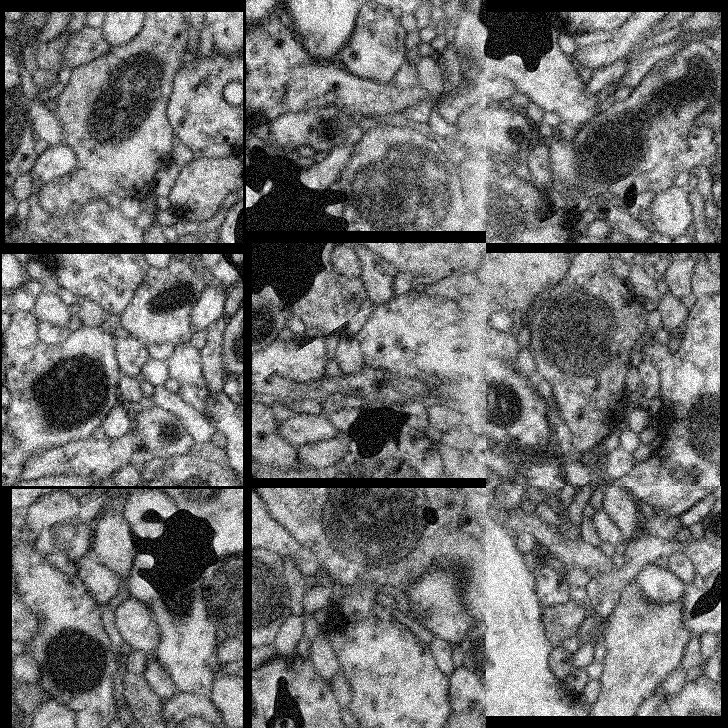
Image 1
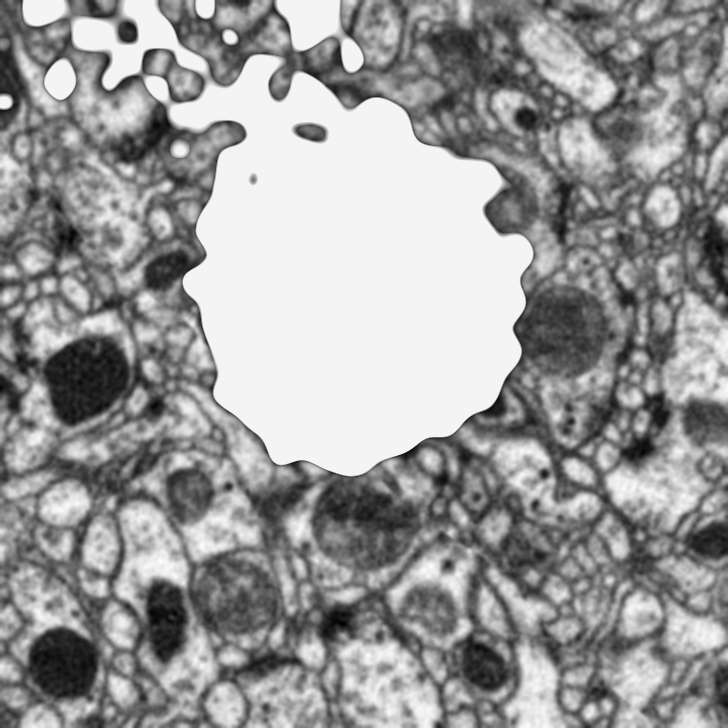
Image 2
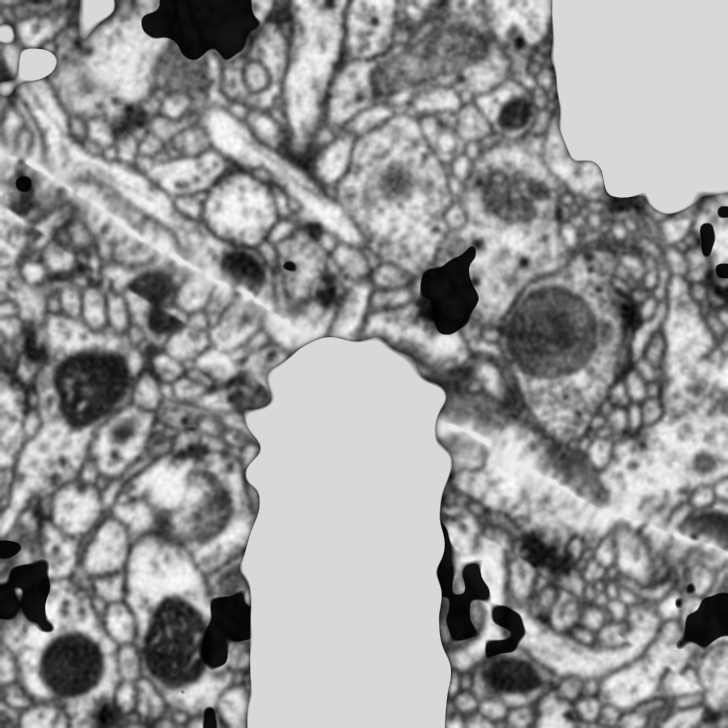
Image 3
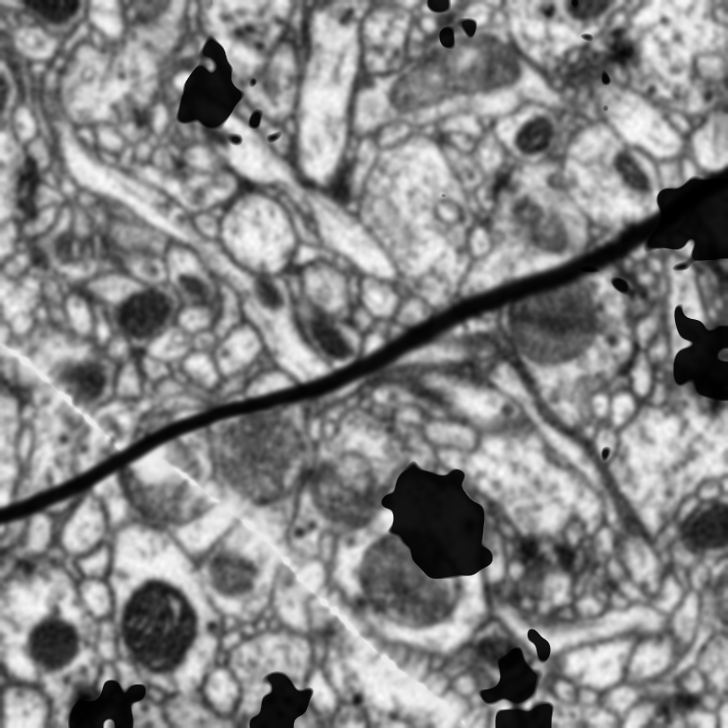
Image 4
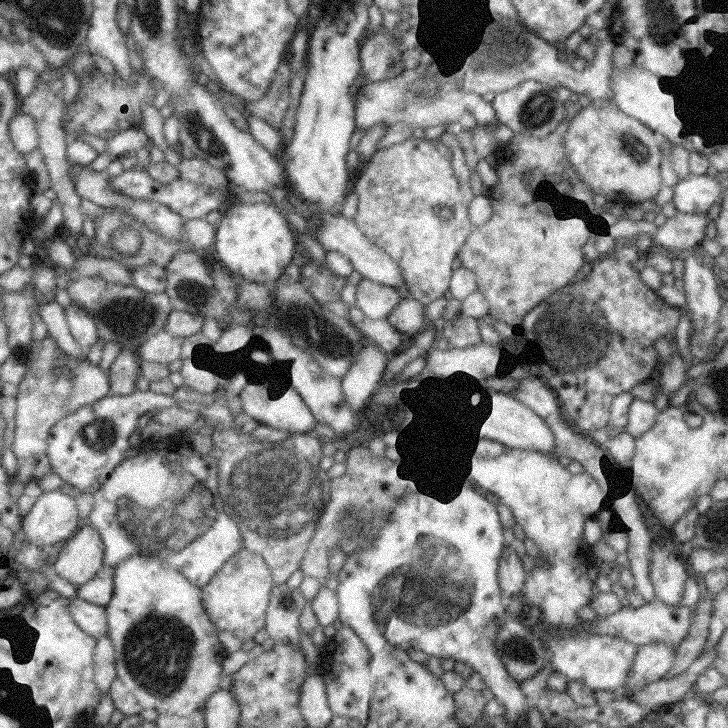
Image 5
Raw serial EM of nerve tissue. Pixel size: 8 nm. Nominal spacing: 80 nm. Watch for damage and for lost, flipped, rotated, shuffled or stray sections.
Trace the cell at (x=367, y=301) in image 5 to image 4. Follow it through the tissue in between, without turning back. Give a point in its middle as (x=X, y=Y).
(x=379, y=299)

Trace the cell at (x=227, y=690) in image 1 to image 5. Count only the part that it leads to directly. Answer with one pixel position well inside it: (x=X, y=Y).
(x=221, y=713)

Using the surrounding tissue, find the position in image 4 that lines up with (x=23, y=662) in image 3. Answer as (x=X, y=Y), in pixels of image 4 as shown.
(x=3, y=639)

